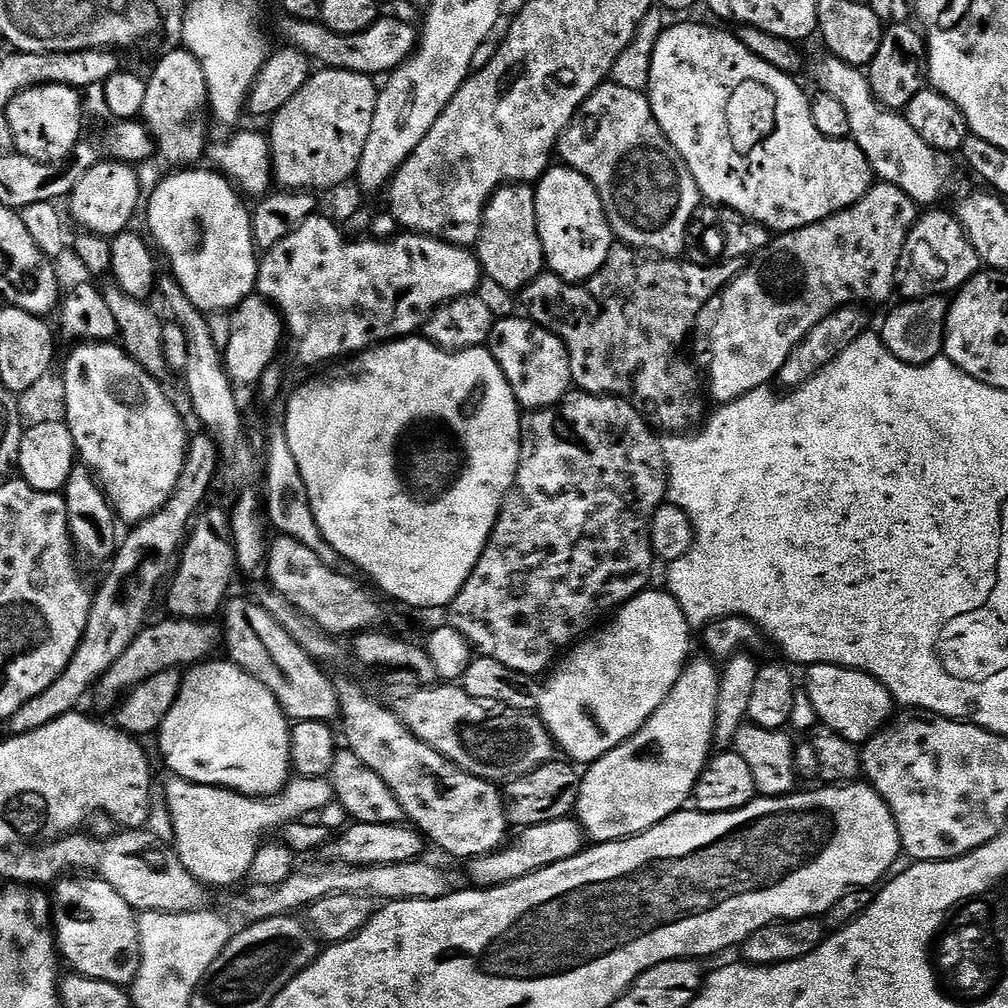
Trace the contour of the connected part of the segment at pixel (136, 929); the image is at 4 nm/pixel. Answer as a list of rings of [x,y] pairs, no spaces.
[[[69,874],[56,881],[54,891],[56,893],[51,893],[50,903],[56,947],[67,967],[69,964],[73,973],[102,982],[131,985],[140,969],[140,926],[137,909],[129,906],[126,898],[122,898],[122,894],[118,894],[118,890],[110,886],[110,882],[91,874]]]

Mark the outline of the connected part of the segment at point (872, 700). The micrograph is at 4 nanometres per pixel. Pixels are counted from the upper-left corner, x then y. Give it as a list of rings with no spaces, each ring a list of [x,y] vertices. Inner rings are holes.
[[[813,664],[807,672],[806,691],[810,702],[814,702],[816,719],[823,727],[846,738],[851,744],[863,746],[889,723],[894,701],[882,681],[856,668],[843,668],[837,664]]]

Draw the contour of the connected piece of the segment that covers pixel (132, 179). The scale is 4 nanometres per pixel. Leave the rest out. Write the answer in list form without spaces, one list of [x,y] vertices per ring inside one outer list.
[[[101,162],[86,174],[82,174],[82,182],[74,186],[72,195],[67,197],[66,205],[72,211],[72,216],[85,232],[93,232],[95,236],[111,238],[120,235],[129,227],[136,207],[141,207],[140,180],[136,177],[137,169],[130,164],[119,162]]]

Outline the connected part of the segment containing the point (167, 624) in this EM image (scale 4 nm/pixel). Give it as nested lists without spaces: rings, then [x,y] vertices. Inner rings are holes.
[[[179,618],[167,619],[161,624],[152,622],[145,626],[134,638],[134,642],[126,646],[126,654],[122,654],[122,658],[118,658],[118,662],[114,662],[106,670],[94,689],[94,697],[96,696],[97,702],[102,707],[111,709],[125,693],[146,682],[146,678],[154,678],[154,674],[162,674],[162,670],[171,668],[184,670],[207,661],[213,655],[211,652],[215,650],[216,644],[218,648],[218,628],[217,625],[215,628],[215,623]]]

